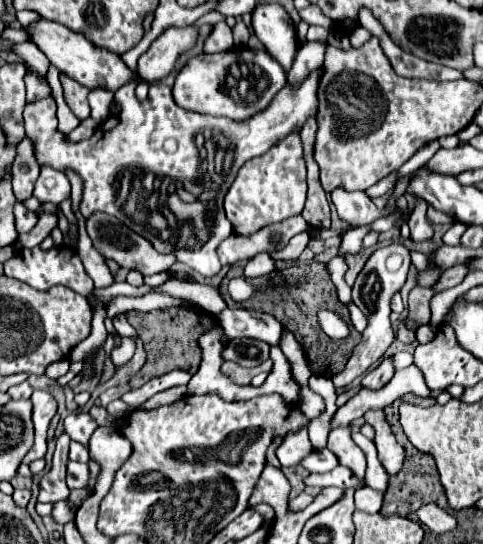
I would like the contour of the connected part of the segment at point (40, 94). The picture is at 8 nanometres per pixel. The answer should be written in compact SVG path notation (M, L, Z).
M25 75L25 85L27 85L27 101L51 97L49 83L45 79L41 79L39 75Z

